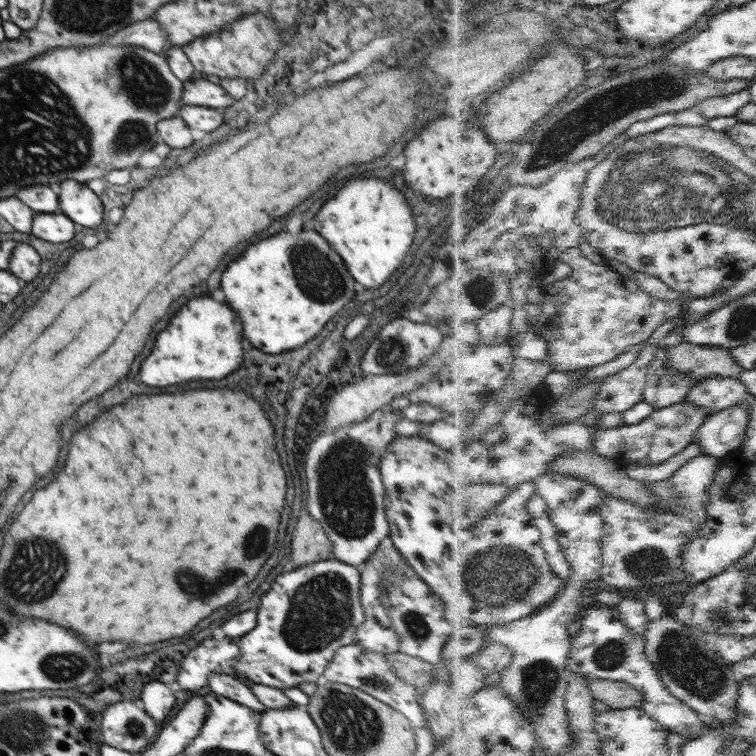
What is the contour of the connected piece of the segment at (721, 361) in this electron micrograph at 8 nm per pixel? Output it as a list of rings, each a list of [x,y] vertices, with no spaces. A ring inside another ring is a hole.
[[[686,341],[665,349],[668,354],[668,367],[691,376],[698,382],[714,377],[742,380],[745,368],[728,348]]]

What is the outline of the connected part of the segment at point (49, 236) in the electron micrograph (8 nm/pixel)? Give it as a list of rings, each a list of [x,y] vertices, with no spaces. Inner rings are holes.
[[[54,212],[52,214],[38,213],[34,215],[34,224],[32,224],[32,234],[36,238],[42,238],[52,244],[68,242],[74,238],[76,224],[70,222],[64,214]]]

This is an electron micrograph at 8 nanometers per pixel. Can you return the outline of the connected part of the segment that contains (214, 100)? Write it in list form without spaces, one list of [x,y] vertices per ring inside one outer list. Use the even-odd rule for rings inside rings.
[[[206,78],[183,82],[182,87],[182,97],[177,106],[178,112],[186,105],[225,110],[236,101],[234,97],[226,94],[224,88],[212,84]]]

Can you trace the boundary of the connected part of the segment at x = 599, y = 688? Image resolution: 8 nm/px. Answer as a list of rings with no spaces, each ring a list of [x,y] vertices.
[[[587,678],[596,700],[602,700],[611,709],[642,707],[643,697],[629,683],[618,684],[609,678]]]

